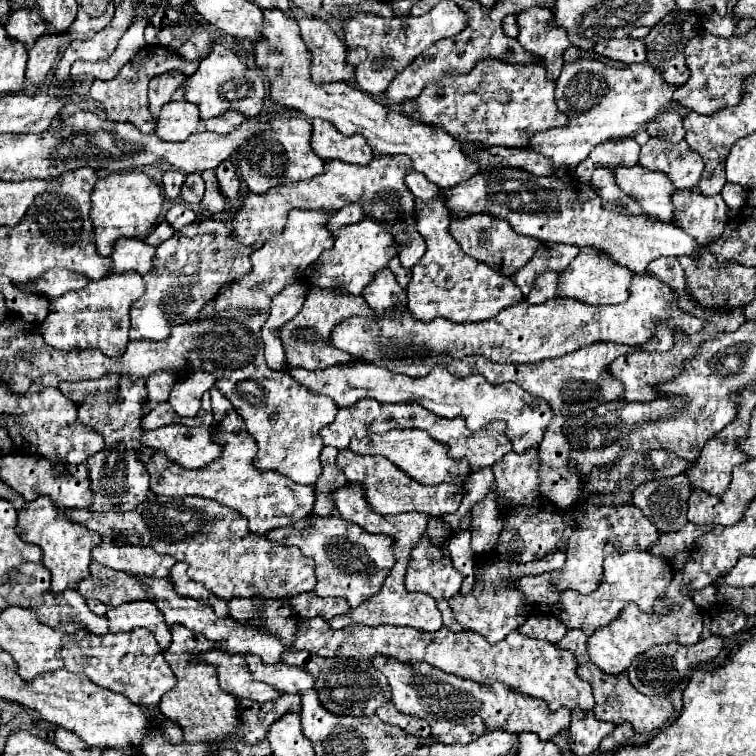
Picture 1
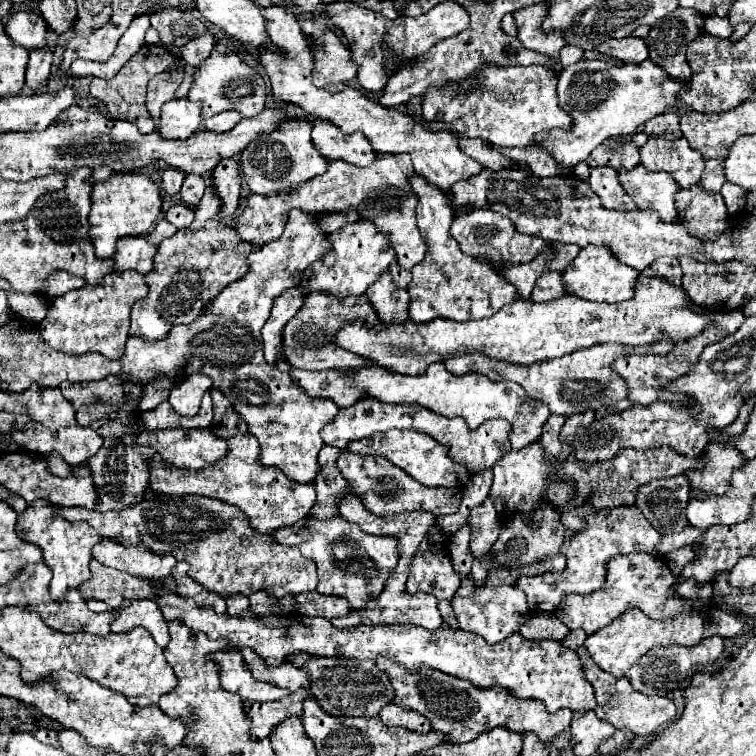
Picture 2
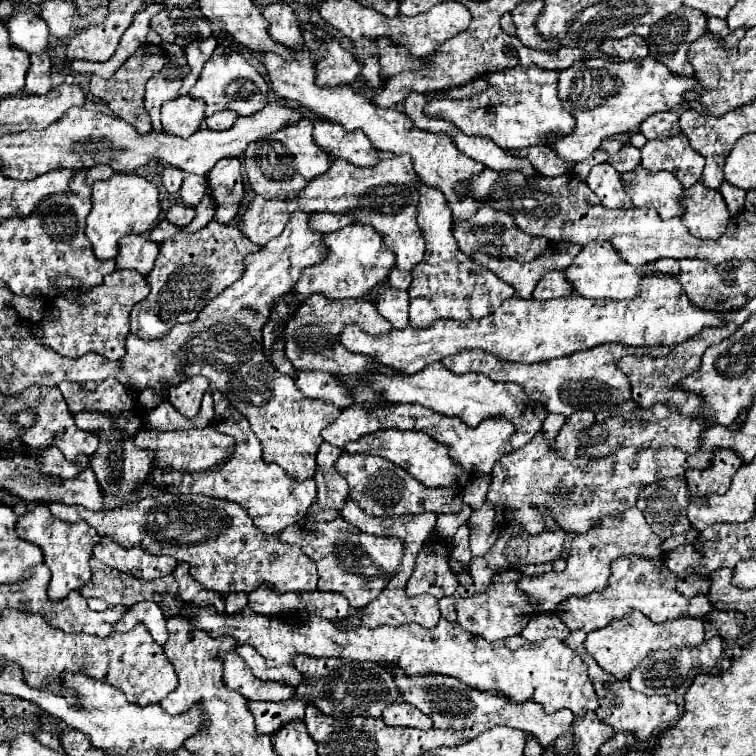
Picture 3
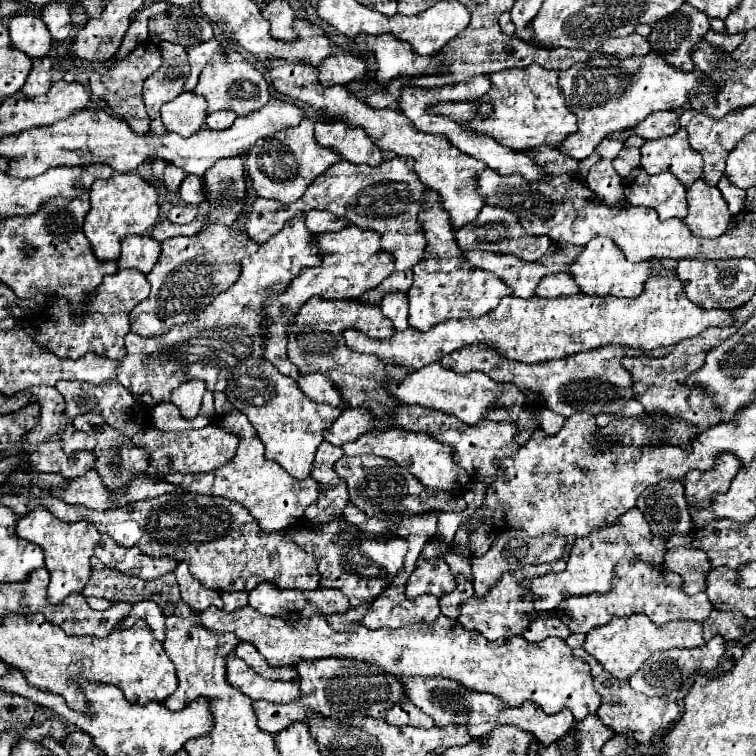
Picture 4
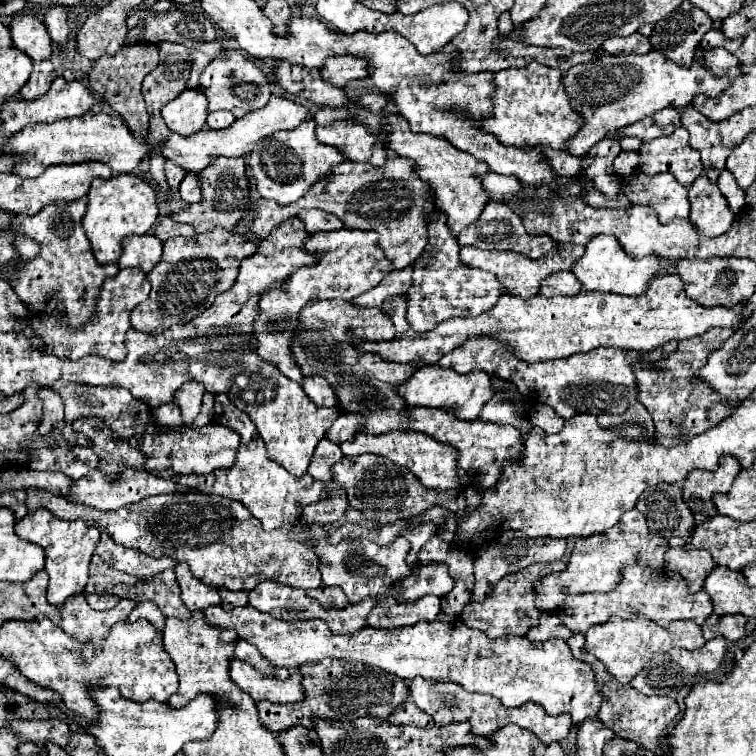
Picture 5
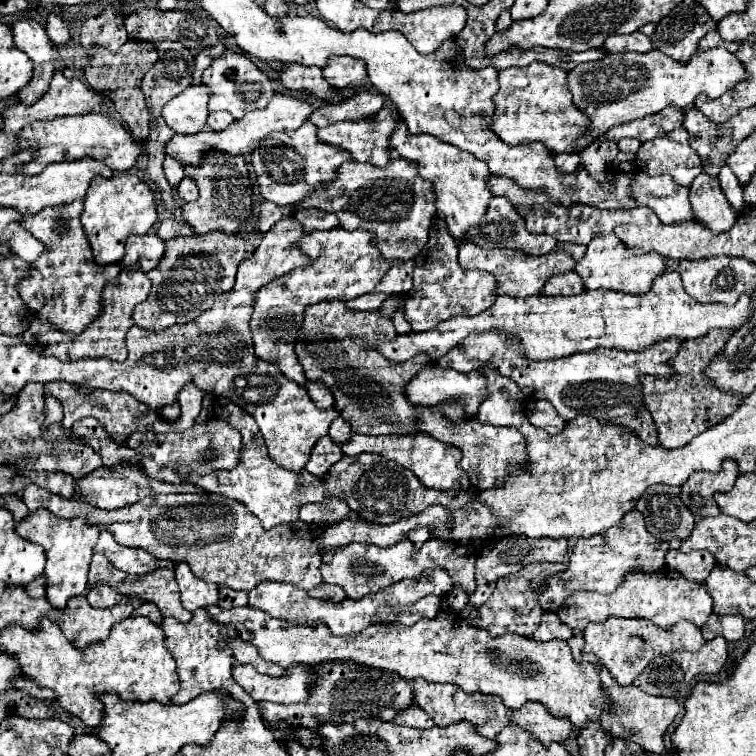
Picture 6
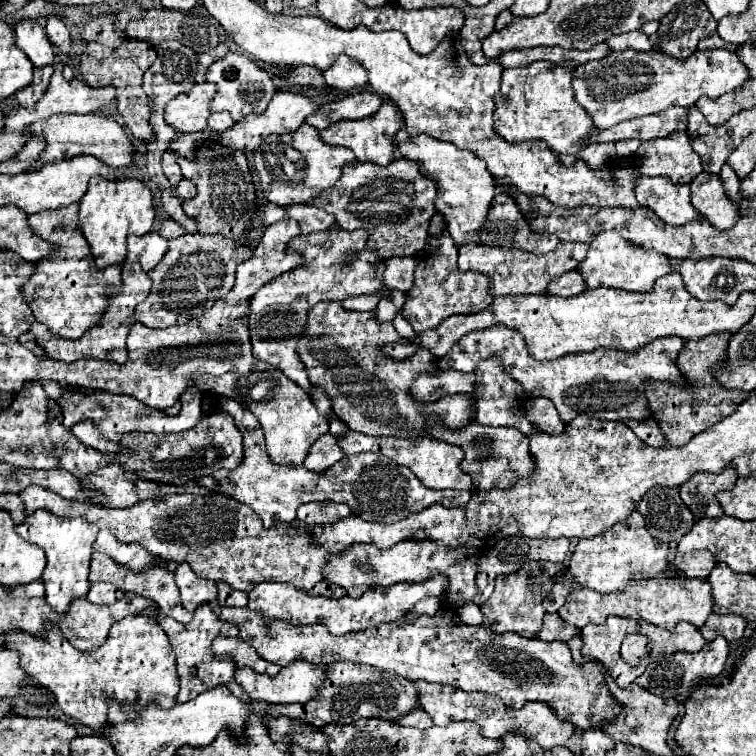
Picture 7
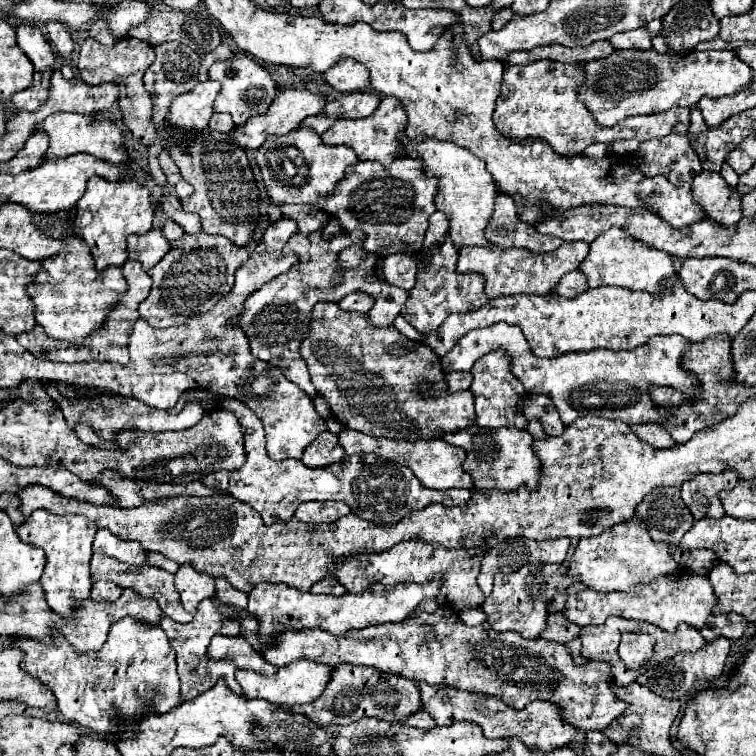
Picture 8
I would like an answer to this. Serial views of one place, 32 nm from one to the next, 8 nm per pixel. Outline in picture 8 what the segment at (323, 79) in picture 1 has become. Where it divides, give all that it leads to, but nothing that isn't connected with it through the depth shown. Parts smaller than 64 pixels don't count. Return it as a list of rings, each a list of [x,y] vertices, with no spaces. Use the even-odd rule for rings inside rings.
[[[344,58],[340,64],[324,72],[324,80],[340,92],[364,92],[370,88],[370,72],[364,64]]]

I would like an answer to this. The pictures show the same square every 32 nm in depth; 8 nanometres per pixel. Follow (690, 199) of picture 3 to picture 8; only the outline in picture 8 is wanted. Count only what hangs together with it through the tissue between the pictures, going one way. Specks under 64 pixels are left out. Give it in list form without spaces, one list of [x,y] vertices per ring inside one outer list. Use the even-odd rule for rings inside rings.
[[[702,170],[692,182],[692,192],[710,220],[732,226],[742,218],[742,194],[728,186],[720,174]]]

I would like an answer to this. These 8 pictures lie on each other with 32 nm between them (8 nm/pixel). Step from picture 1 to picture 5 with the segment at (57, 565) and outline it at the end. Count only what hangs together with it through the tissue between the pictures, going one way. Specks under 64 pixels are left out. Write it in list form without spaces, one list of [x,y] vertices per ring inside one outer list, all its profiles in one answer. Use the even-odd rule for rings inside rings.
[[[38,508],[32,514],[26,514],[20,522],[16,522],[16,534],[24,540],[30,540],[44,548],[46,552],[46,572],[50,576],[48,580],[48,602],[54,606],[60,606],[66,602],[66,598],[84,594],[86,582],[88,582],[88,566],[90,558],[94,554],[94,548],[100,540],[100,530],[84,520],[60,520],[46,508]]]

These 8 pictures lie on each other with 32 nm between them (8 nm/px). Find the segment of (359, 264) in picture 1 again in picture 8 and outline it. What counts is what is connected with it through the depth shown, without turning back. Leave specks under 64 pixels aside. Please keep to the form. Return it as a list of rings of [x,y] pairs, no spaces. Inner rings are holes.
[[[312,232],[308,236],[302,234],[292,234],[288,244],[284,246],[284,254],[296,254],[298,262],[286,272],[280,274],[278,278],[270,280],[254,292],[246,302],[244,302],[244,312],[236,316],[236,324],[244,328],[244,334],[250,340],[250,350],[256,358],[266,360],[272,366],[278,366],[284,370],[284,376],[300,386],[312,400],[316,398],[317,392],[308,376],[308,366],[304,364],[304,358],[300,356],[300,344],[304,336],[308,336],[310,328],[310,312],[314,304],[318,302],[340,302],[346,294],[354,290],[364,290],[374,298],[374,305],[368,311],[368,320],[376,324],[378,328],[392,326],[392,320],[400,314],[402,306],[408,300],[408,292],[402,288],[386,284],[382,276],[382,266],[380,258],[376,254],[370,254],[358,268],[354,270],[342,270],[336,262],[336,256],[340,250],[352,246],[352,244],[362,244],[364,234],[362,232],[340,232],[332,240],[324,240],[320,232]]]

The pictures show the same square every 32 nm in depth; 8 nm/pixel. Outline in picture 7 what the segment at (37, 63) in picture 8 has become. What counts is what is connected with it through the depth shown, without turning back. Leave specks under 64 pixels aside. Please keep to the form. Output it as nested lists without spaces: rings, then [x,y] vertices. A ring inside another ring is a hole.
[[[32,20],[18,22],[14,26],[14,34],[16,34],[16,46],[32,60],[36,68],[44,68],[54,62],[52,44],[38,22]]]

